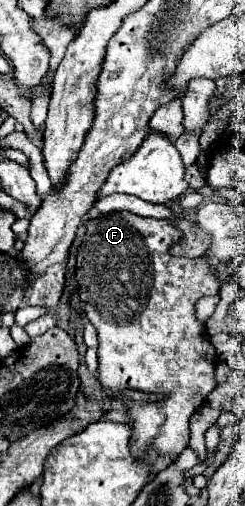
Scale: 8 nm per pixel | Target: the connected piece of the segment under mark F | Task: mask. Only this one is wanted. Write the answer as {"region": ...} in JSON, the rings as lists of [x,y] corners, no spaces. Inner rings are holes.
{"region":[[[118,211],[118,213],[106,213],[106,215],[100,215],[98,219],[94,221],[88,221],[86,223],[86,235],[84,235],[84,241],[82,245],[78,247],[78,257],[76,257],[76,283],[78,283],[78,295],[80,295],[80,301],[82,301],[82,309],[84,309],[84,315],[88,317],[88,321],[96,327],[96,333],[98,333],[98,383],[102,385],[104,393],[108,397],[122,397],[122,391],[142,391],[142,393],[156,393],[156,395],[162,395],[160,401],[152,401],[152,403],[146,403],[146,401],[130,401],[124,405],[126,407],[126,415],[130,417],[130,427],[132,427],[132,439],[130,439],[130,453],[134,459],[144,459],[150,451],[150,447],[154,447],[154,451],[158,455],[164,455],[164,457],[170,457],[170,459],[178,459],[178,455],[188,447],[188,441],[190,441],[190,417],[196,413],[196,409],[200,409],[208,397],[208,393],[216,387],[216,381],[214,381],[214,367],[216,367],[216,351],[208,339],[208,335],[204,333],[202,325],[198,323],[196,315],[194,315],[194,303],[204,297],[204,295],[216,295],[218,289],[220,289],[220,283],[218,283],[218,277],[210,273],[210,267],[206,263],[206,259],[182,259],[182,257],[172,257],[168,251],[170,251],[170,245],[174,241],[180,239],[180,229],[176,229],[170,221],[166,219],[146,219],[146,217],[140,217],[140,215],[134,215],[130,211]]]}

